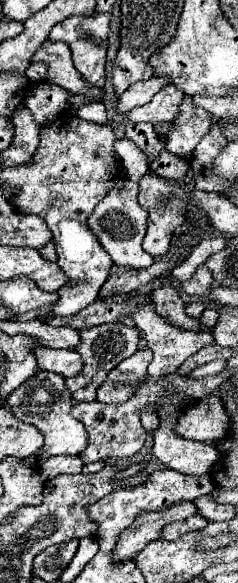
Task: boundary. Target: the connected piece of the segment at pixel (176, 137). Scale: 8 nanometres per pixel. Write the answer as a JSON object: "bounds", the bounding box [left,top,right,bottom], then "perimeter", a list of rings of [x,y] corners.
{"bounds":[166,96,214,158],"perimeter":[[[184,96],[180,104],[180,116],[176,118],[176,128],[166,138],[168,150],[176,156],[190,158],[192,150],[212,124],[214,124],[212,114],[204,112],[202,108],[196,108],[192,104],[192,96]]]}

